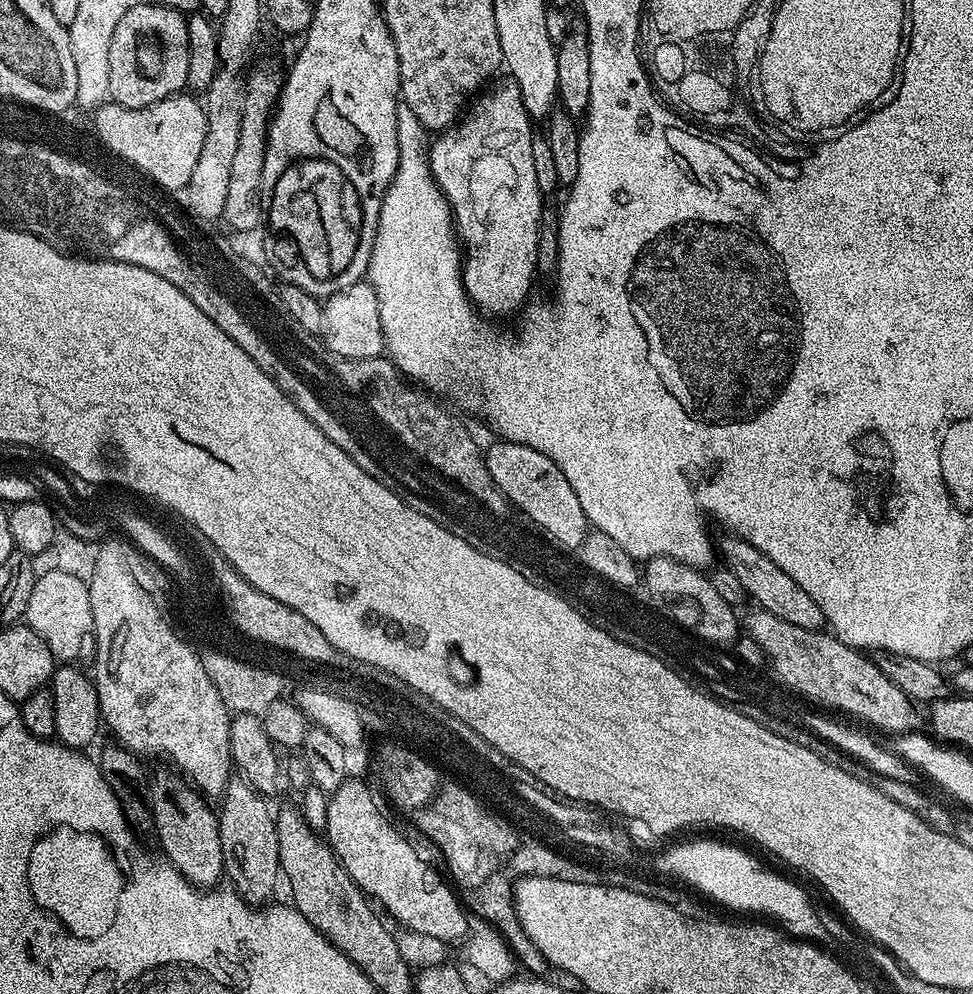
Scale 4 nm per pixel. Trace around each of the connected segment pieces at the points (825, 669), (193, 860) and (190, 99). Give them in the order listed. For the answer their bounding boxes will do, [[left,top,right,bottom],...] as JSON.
[[743,606,916,734],[150,771,225,890],[94,94,208,189]]

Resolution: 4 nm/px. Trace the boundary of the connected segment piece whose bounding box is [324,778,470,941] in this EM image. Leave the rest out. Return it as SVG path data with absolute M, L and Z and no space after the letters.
M360 778L345 779L335 792L331 793L326 814L326 843L339 860L349 877L371 898L385 913L389 912L398 923L420 936L429 936L432 940L460 940L469 935L469 913L460 909L461 897L454 891L453 885L443 876L439 876L422 857L416 853L416 848L384 817L378 801L372 797L372 792L363 784Z

